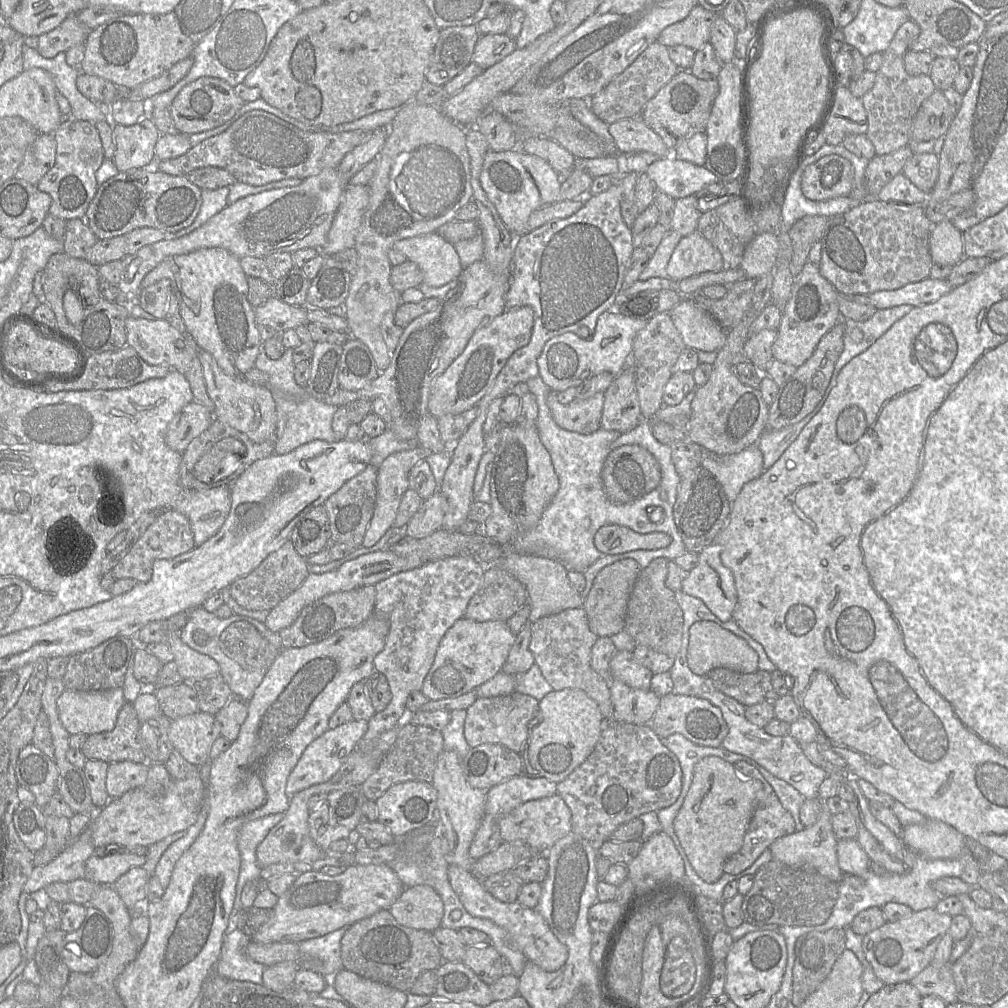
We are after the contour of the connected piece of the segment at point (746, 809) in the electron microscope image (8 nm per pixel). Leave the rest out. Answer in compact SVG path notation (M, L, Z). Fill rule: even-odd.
M718 756L699 760L692 783L674 820L674 831L696 874L707 883L717 882L725 861L739 851L763 788L756 779L739 777L734 764Z

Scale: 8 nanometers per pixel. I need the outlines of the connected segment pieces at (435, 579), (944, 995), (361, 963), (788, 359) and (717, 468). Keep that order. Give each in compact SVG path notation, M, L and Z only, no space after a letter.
M452 556L426 562L418 568L400 572L378 582L374 615L389 623L389 633L385 646L374 658L374 670L381 672L388 680L392 694L387 707L376 712L368 721L368 729L363 736L364 742L371 742L383 732L400 724L407 717L406 700L414 691L421 691L424 679L429 672L443 636L460 618L464 617L468 603L481 586L485 566L473 556Z
M951 962L942 967L928 965L910 983L922 997L934 995L947 1005L958 1002L956 984L951 971Z
M380 910L348 927L341 940L343 967L361 977L379 982L403 992L409 992L417 978L425 971L435 971L444 961L432 932L399 924L389 910Z
M821 243L813 244L801 273L795 277L790 297L782 305L782 317L771 352L774 360L801 366L813 353L823 337L840 320L838 292L820 273Z
M754 443L738 453L719 456L705 454L701 466L715 475L732 504L742 487L763 473L763 454Z

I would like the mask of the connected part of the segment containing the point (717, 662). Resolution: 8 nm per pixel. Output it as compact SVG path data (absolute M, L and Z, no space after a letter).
M710 620L695 622L690 628L687 661L690 670L706 676L712 669L724 667L741 673L758 671L758 654L745 639Z

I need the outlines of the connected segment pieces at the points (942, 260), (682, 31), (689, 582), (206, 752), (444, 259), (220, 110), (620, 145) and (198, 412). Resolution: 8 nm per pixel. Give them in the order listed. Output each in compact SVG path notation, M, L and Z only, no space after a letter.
M950 221L934 224L930 233L929 250L933 263L956 265L965 257L962 232Z
M696 5L682 21L663 29L657 42L667 47L684 45L697 51L710 42L710 30L718 14L721 13Z
M711 543L682 582L682 591L701 599L723 622L733 619L738 594L732 571L721 560L722 546Z
M202 711L171 720L168 729L174 749L197 766L210 761L211 746L219 736L214 715Z
M437 232L399 240L392 249L416 263L423 273L423 282L431 287L458 280L463 270L454 245Z
M200 77L179 91L169 111L179 133L190 135L224 124L237 113L244 103L245 101L226 81L214 77Z
M625 118L609 124L617 153L650 152L666 157L668 147L662 138L640 118Z
M191 401L169 422L164 438L166 445L183 453L189 443L210 425L213 417L204 405Z

